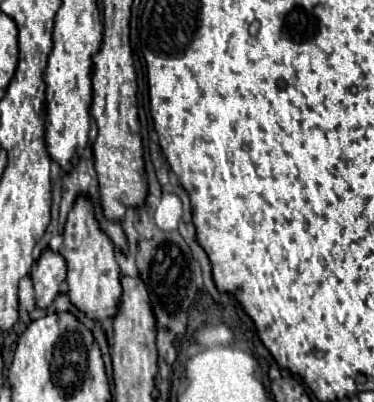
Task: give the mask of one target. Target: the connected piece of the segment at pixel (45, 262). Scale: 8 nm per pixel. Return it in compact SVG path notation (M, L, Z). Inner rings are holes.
M49 247L43 249L41 257L37 259L35 271L31 271L31 279L35 285L35 299L37 307L49 307L55 299L55 295L61 289L61 283L65 281L65 259L61 253L51 251Z

